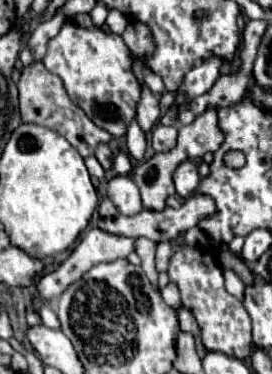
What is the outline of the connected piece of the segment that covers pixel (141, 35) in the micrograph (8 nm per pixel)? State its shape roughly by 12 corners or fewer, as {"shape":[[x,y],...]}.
{"shape":[[130,23],[122,33],[128,49],[144,59],[152,35],[144,23]]}

